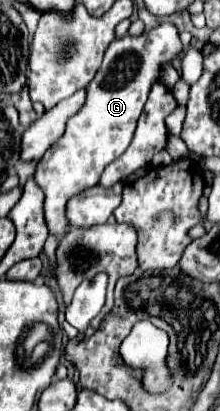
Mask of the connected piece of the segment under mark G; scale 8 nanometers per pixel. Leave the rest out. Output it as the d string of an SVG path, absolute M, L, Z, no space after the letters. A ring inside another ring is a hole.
M163 22L141 36L123 36L109 44L99 72L87 86L85 106L67 122L65 134L45 152L35 172L35 180L45 192L45 220L51 234L61 238L67 232L67 200L85 188L97 186L107 164L127 150L153 82L159 80L161 68L171 64L181 48L177 26L171 22Z

